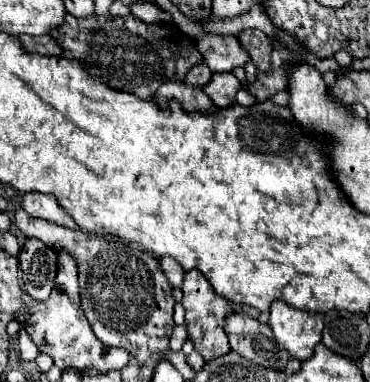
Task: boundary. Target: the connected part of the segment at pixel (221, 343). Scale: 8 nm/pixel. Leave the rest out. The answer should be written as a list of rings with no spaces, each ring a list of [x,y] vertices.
[[[190,270],[184,274],[184,282],[182,282],[182,292],[184,292],[184,308],[186,308],[186,328],[188,328],[188,336],[190,340],[194,342],[194,348],[196,352],[202,354],[202,358],[206,362],[212,362],[224,354],[230,352],[230,344],[228,344],[228,338],[226,338],[226,332],[224,332],[224,318],[226,314],[230,312],[236,312],[236,310],[244,310],[246,314],[250,316],[258,316],[254,308],[248,308],[248,306],[238,306],[222,296],[216,296],[216,292],[212,290],[212,286],[208,284],[208,280],[202,276],[200,270]]]

